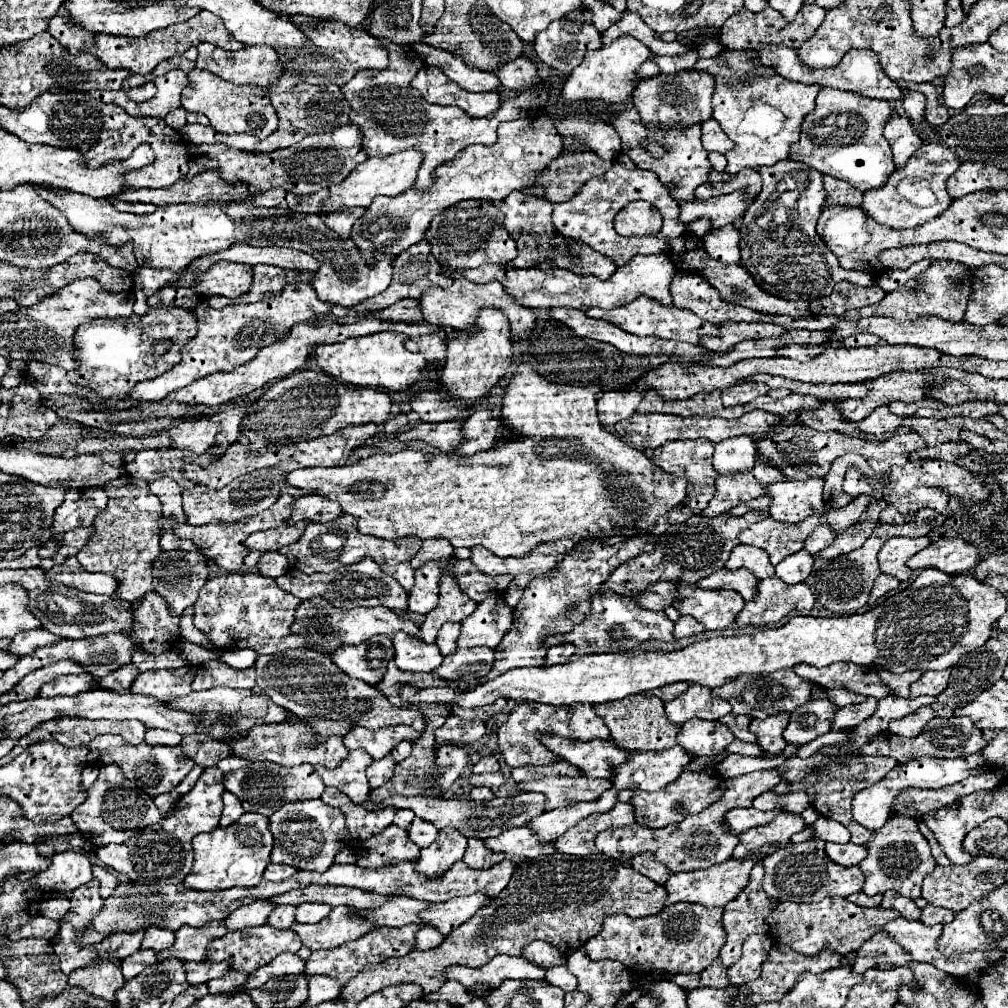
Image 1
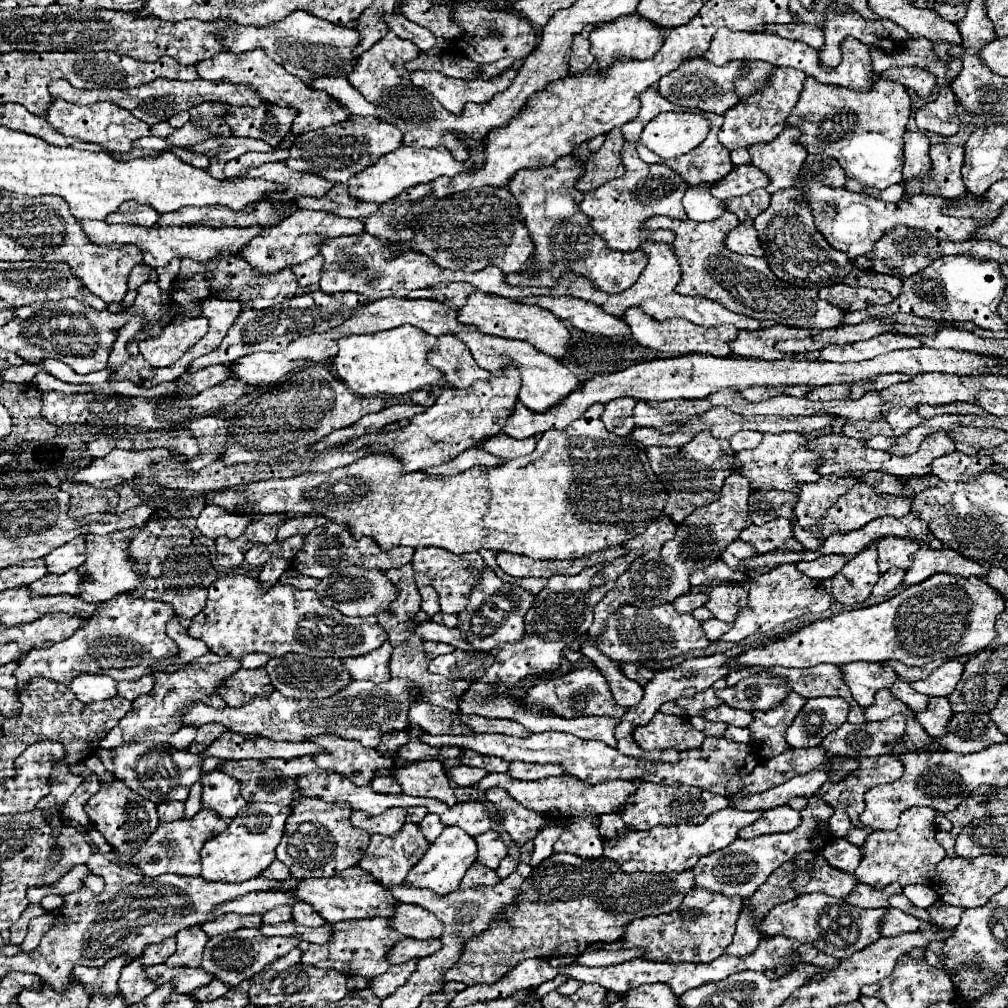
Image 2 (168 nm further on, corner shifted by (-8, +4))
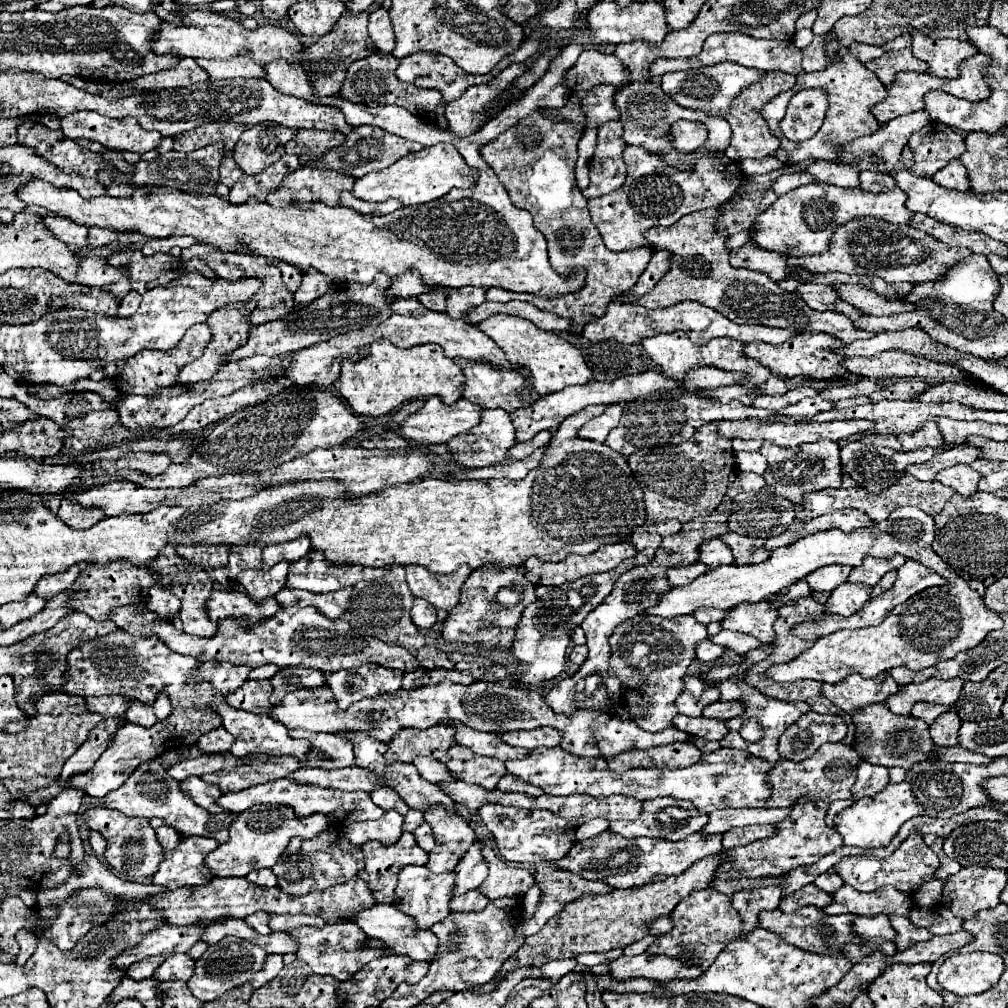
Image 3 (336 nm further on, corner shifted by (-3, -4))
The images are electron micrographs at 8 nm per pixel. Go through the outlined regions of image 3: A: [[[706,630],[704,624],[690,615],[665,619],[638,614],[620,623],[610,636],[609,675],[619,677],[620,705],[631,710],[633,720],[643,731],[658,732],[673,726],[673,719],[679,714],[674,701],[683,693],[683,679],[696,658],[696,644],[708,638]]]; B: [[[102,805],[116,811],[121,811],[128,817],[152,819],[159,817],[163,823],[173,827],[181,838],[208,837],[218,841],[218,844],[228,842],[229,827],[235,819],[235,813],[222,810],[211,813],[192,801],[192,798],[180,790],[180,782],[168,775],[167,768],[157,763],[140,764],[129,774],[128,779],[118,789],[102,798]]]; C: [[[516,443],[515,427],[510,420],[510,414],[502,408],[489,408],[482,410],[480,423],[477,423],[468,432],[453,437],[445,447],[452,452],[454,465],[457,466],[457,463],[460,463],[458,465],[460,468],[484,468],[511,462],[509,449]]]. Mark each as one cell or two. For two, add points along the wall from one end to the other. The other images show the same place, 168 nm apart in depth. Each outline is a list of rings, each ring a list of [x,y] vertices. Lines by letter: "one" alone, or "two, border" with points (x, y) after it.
A: one
B: one
C: one

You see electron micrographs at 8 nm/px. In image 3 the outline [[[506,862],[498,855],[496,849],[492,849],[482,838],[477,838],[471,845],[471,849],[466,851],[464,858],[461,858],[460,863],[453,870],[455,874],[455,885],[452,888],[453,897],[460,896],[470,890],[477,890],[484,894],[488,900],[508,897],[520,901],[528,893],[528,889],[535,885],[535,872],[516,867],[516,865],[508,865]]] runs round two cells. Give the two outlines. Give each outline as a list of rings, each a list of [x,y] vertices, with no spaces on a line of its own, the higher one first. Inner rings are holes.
[[[482,838],[477,840],[481,843],[484,862],[488,866],[488,875],[477,891],[488,900],[508,897],[520,901],[528,893],[528,889],[535,885],[535,872],[508,865],[496,849],[492,849]]]
[[[475,840],[471,849],[466,851],[458,866],[453,870],[455,885],[452,888],[453,897],[460,896],[470,890],[477,890],[488,875],[488,866],[484,862],[481,843]]]

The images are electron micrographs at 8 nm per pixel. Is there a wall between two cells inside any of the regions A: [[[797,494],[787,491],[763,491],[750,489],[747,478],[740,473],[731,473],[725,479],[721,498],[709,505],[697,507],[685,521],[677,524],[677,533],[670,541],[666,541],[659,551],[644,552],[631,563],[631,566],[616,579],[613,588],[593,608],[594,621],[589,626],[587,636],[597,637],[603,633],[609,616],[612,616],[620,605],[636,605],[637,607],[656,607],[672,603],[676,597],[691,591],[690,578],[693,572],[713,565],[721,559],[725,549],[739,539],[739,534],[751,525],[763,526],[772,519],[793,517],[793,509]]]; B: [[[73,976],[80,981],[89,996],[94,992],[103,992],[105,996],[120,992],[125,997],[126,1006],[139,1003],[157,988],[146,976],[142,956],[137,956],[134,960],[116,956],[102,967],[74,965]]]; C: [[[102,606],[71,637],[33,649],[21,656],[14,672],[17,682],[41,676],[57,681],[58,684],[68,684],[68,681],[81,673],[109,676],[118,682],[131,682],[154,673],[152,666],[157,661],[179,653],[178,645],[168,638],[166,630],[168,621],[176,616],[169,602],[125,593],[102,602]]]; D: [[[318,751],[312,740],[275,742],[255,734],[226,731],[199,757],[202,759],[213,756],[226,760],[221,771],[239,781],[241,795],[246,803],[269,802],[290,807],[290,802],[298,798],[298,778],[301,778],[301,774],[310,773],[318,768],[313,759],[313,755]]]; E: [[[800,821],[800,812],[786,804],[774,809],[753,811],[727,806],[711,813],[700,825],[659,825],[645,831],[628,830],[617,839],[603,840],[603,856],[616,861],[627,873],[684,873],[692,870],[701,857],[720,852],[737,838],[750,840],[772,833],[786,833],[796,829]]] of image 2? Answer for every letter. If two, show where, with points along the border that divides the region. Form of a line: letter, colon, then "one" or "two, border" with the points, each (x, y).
A: two, border (751, 490), (747, 497), (747, 509), (749, 518), (753, 523)
B: two, border (128, 959), (120, 970), (117, 985), (118, 991)
C: one
D: two, border (312, 756), (304, 754), (288, 759), (270, 757), (264, 759), (244, 758), (226, 760)
E: two, border (764, 810), (759, 818), (751, 824), (744, 826), (738, 832), (738, 837)

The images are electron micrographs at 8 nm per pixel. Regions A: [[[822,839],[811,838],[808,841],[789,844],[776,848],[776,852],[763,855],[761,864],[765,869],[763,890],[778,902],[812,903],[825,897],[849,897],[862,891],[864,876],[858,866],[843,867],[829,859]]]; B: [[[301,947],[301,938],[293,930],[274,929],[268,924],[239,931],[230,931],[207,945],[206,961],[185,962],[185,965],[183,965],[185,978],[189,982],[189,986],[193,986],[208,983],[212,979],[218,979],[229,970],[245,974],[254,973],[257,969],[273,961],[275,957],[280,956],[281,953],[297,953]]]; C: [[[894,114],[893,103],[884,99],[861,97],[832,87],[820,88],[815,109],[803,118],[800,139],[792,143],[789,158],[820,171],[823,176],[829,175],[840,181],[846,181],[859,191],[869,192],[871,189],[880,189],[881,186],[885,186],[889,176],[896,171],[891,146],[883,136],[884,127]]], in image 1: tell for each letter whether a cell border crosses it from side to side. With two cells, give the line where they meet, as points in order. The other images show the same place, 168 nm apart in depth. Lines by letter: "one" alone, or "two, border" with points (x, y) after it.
A: one
B: two, border (206, 960), (211, 962), (221, 962), (224, 960), (229, 964), (228, 967), (230, 969)
C: one

